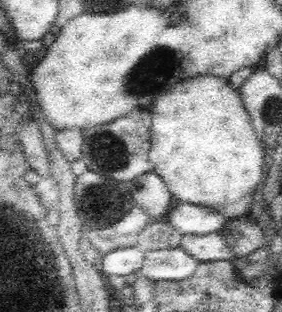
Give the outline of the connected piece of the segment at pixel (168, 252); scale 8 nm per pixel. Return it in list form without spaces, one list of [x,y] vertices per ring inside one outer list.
[[[166,248],[145,252],[140,271],[153,282],[158,280],[178,281],[190,277],[199,261],[184,249]]]

